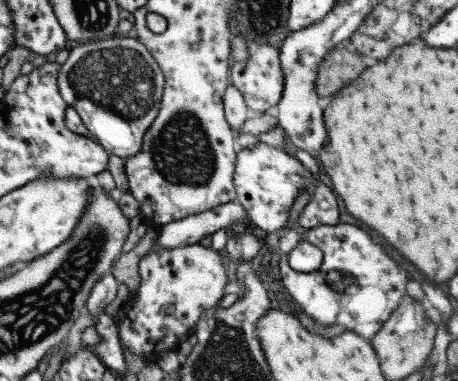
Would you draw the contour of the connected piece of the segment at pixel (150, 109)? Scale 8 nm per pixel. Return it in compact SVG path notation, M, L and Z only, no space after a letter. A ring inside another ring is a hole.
M116 37L93 42L83 42L68 52L65 62L60 65L56 84L59 95L66 107L75 110L91 137L111 157L125 159L134 156L143 143L144 133L158 112L159 100L162 96L164 77L154 57L147 48L134 38Z

